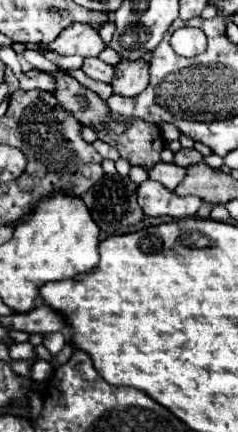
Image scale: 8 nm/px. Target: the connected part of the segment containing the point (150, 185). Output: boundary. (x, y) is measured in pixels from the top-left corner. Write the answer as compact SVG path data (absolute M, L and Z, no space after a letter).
M145 180L137 188L137 202L145 216L189 218L205 204L197 196L177 196L155 180Z

